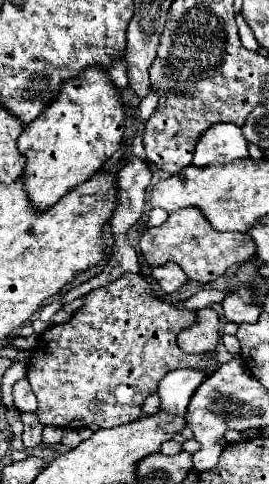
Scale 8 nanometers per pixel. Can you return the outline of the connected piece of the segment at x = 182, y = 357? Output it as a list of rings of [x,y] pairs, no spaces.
[[[122,274],[116,282],[110,282],[102,288],[94,288],[84,298],[80,310],[72,314],[66,324],[54,324],[46,332],[38,336],[38,342],[28,360],[26,378],[38,398],[38,420],[44,426],[58,428],[88,428],[96,424],[100,428],[114,428],[120,424],[134,422],[142,416],[142,402],[148,394],[156,392],[158,382],[176,368],[206,368],[216,370],[218,360],[216,354],[200,354],[192,356],[178,348],[176,334],[192,320],[196,320],[196,312],[192,310],[176,310],[170,302],[154,298],[150,294],[148,282],[140,274]]]

